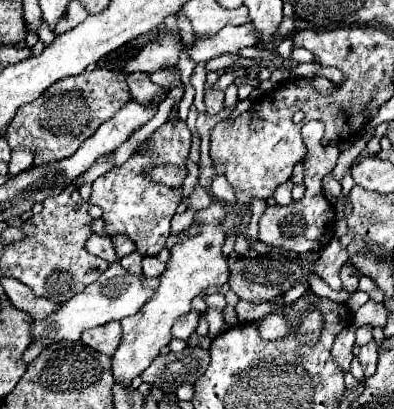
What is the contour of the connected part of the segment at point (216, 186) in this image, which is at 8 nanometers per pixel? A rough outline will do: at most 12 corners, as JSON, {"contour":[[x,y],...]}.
{"contour":[[223,175],[213,179],[213,195],[219,201],[235,203],[235,189]]}

